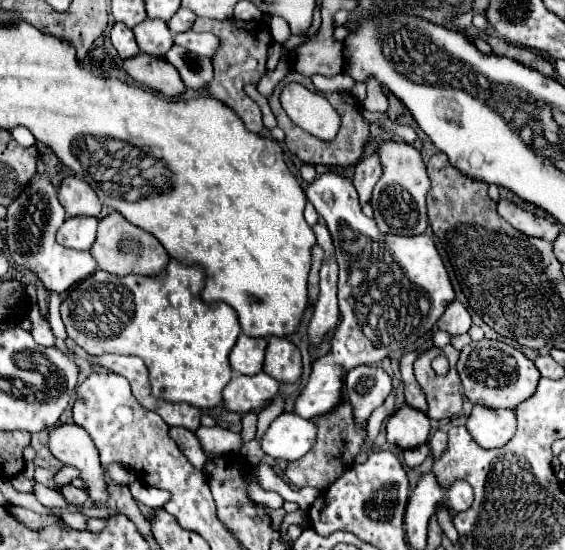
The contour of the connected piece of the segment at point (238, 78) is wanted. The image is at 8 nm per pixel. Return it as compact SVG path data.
M206 19L204 23L194 23L192 27L194 31L210 31L214 35L220 37L222 45L220 51L216 53L214 59L214 79L206 85L206 93L208 97L220 99L222 103L226 103L228 107L232 107L242 121L246 123L246 127L252 133L260 133L264 129L262 125L262 113L258 109L258 105L248 99L248 95L244 93L244 85L246 83L258 83L260 77L264 75L264 67L266 67L266 57L268 57L268 47L272 45L272 35L266 23L260 21L240 21L240 19L224 19L224 21L212 21Z

